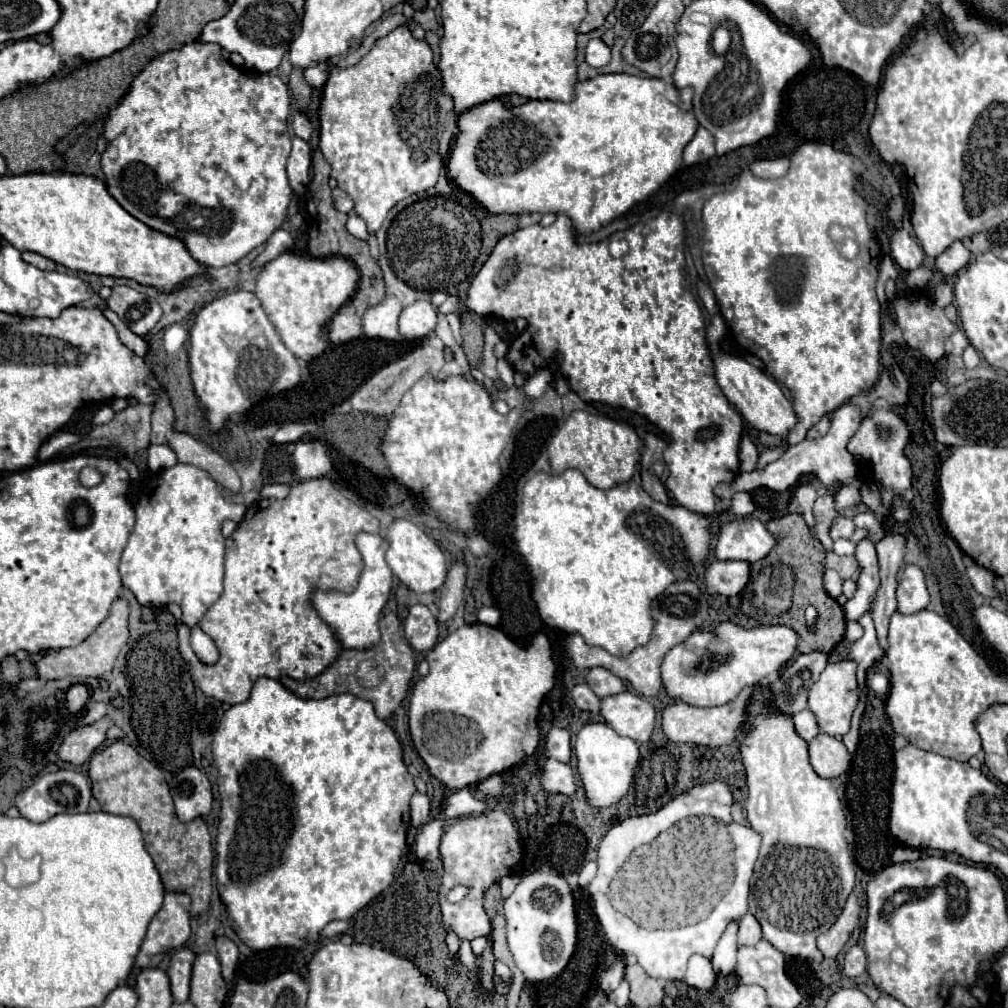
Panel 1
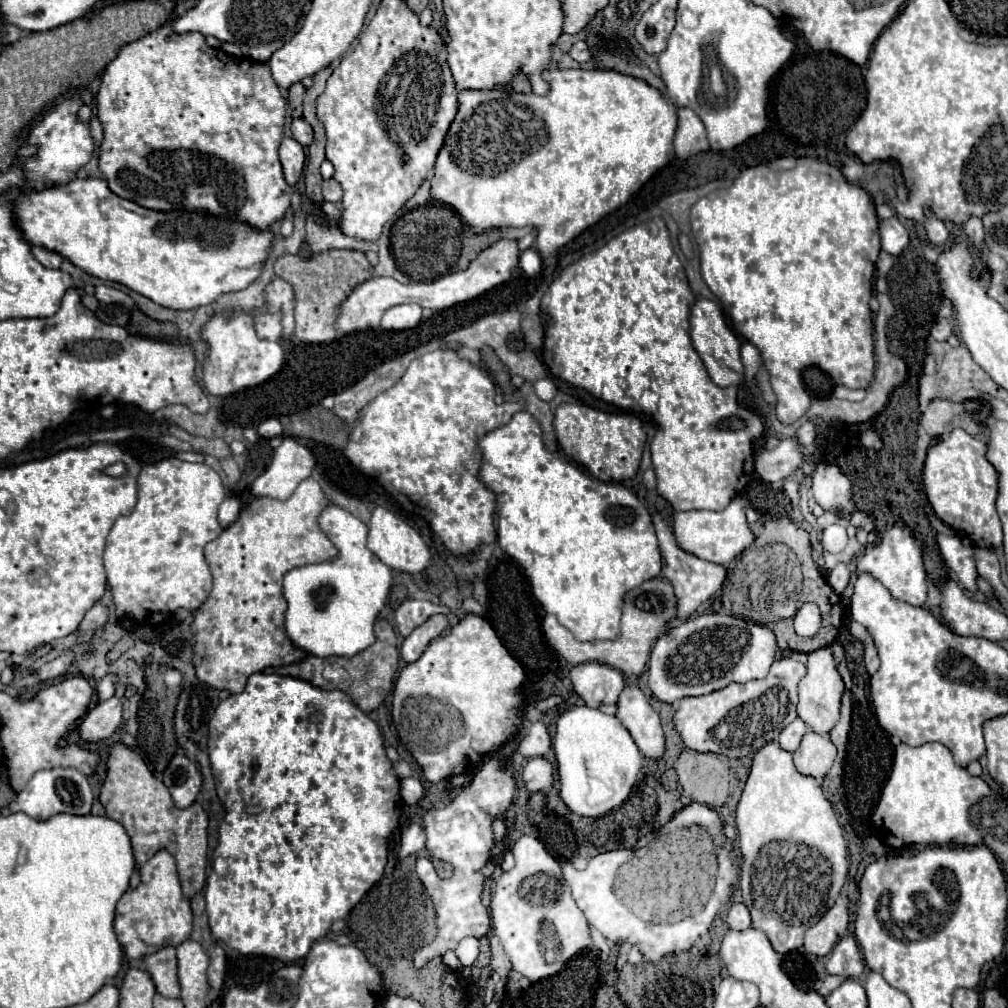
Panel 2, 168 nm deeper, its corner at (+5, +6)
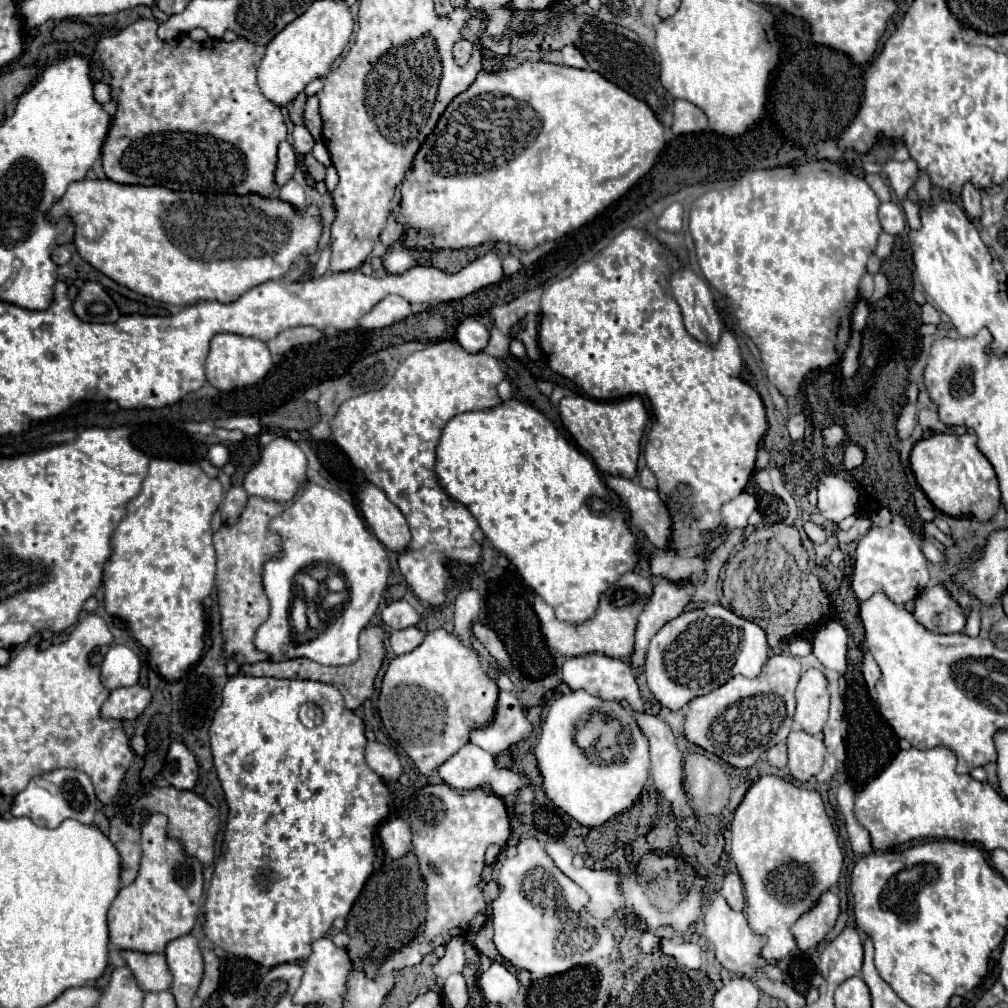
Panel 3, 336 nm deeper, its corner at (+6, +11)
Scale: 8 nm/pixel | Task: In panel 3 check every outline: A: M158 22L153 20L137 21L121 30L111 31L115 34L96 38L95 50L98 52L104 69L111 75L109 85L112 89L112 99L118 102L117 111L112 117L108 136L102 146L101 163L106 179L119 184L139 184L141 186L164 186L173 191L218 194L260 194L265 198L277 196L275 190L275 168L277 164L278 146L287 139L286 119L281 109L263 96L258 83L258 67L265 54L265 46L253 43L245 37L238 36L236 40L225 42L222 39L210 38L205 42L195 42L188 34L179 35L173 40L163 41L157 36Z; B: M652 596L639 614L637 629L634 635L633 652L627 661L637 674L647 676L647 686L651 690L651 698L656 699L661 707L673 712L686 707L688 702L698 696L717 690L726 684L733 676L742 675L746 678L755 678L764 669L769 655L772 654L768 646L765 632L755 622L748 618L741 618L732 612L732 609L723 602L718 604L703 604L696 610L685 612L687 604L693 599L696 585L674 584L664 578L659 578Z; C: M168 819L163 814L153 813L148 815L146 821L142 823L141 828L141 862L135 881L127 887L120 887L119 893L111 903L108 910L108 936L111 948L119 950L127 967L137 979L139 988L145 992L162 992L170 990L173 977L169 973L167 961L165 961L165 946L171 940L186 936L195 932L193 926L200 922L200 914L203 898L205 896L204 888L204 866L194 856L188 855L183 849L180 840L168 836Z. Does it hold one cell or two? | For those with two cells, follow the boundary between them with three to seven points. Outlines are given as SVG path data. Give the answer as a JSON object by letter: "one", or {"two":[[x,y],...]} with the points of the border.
{"A":"one","B":{"two":[[684,611],[673,617],[649,641],[648,647],[645,650],[642,674]]},"C":{"two":[[120,951],[122,949],[130,949],[146,953],[163,953]]}}

